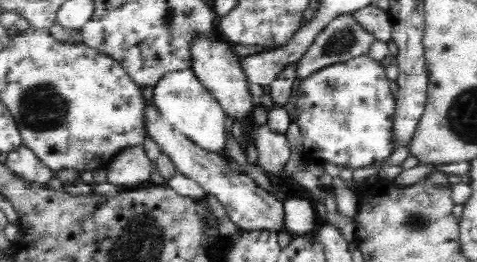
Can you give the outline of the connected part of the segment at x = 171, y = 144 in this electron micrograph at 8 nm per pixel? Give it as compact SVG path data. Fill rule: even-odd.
M152 101L147 102L144 127L149 135L176 166L177 173L181 173L188 179L195 181L206 193L214 195L223 207L227 215L236 226L246 231L268 230L271 232L283 231L284 208L283 202L275 194L272 194L254 182L247 174L238 172L228 164L228 158L216 152L200 149L196 143L184 137L180 131L171 129L161 118Z

